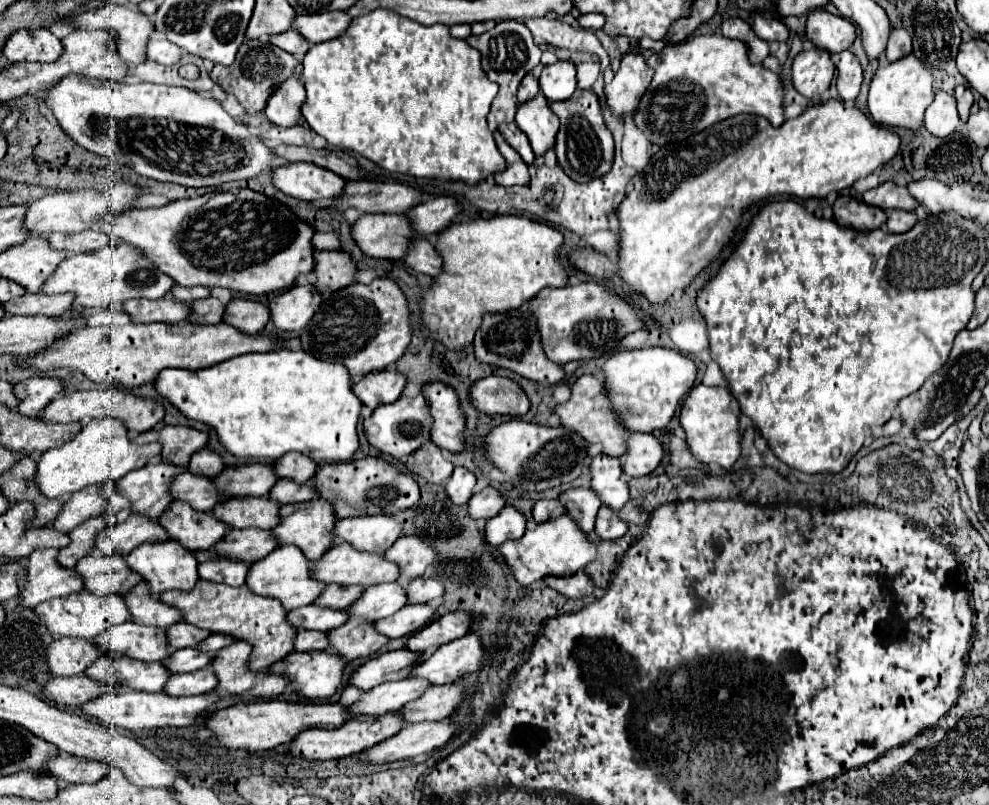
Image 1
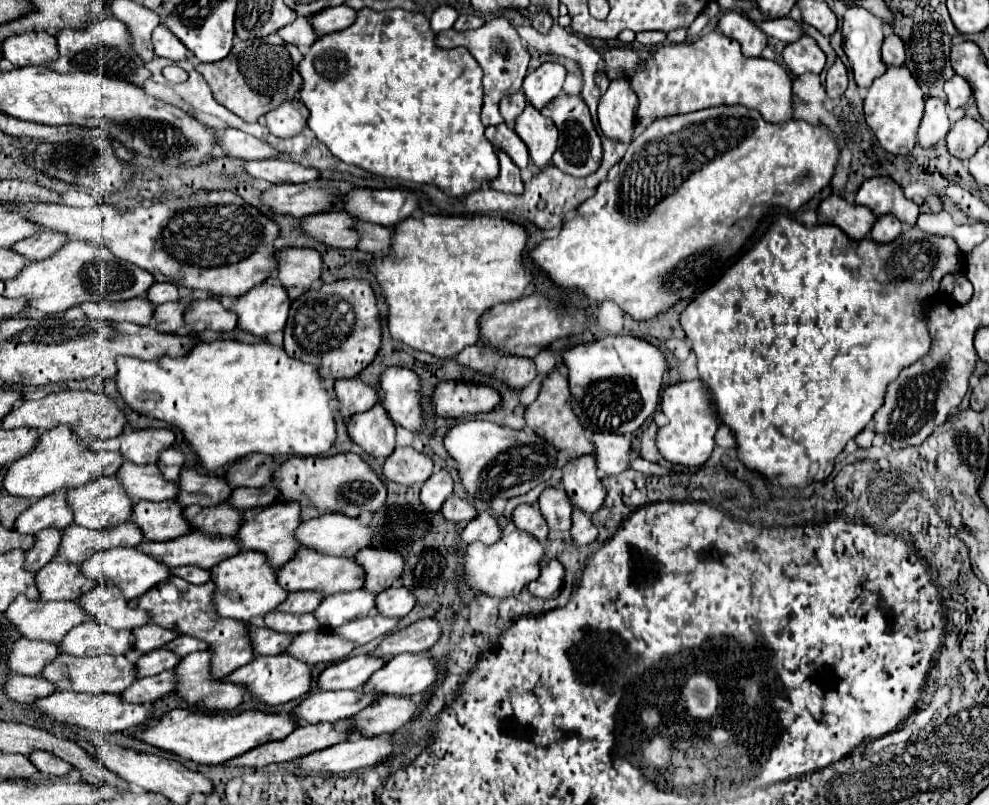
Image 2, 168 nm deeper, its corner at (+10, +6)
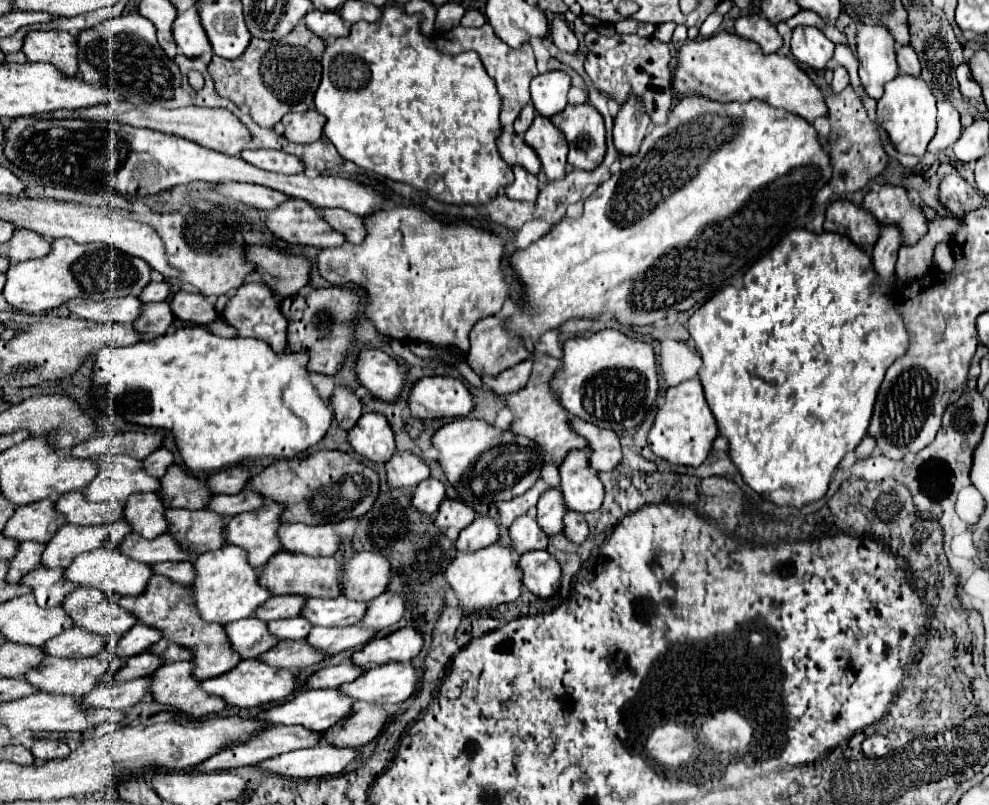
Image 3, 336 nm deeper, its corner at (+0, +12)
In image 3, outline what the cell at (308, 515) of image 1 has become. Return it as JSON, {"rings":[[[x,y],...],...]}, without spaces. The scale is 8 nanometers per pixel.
{"rings":[[[265,500],[259,510],[237,514],[227,524],[227,542],[243,546],[249,552],[249,562],[261,568],[283,546],[279,540],[279,526],[283,524],[283,504]]]}

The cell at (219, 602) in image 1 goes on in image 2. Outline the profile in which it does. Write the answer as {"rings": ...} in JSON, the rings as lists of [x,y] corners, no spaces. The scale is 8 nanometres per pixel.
{"rings":[[[171,576],[169,580],[153,586],[147,590],[143,596],[139,596],[135,602],[131,600],[129,606],[135,604],[135,608],[141,608],[149,614],[151,622],[175,630],[181,636],[197,636],[199,640],[205,640],[209,644],[211,652],[211,676],[213,678],[225,678],[229,672],[245,666],[247,662],[253,660],[253,650],[251,650],[251,640],[247,632],[247,624],[231,618],[221,618],[211,604],[213,598],[213,584],[189,584],[177,576]]]}

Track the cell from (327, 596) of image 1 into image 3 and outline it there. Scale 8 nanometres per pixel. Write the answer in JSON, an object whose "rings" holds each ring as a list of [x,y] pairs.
{"rings":[[[275,596],[271,598],[271,602],[267,602],[267,606],[263,606],[263,610],[257,610],[255,616],[269,622],[275,618],[293,618],[299,616],[303,606],[305,606],[307,598],[305,596]]]}

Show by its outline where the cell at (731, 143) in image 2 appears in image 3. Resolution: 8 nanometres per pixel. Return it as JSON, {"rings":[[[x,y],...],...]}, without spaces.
{"rings":[[[685,96],[675,102],[667,122],[653,126],[653,130],[643,138],[639,152],[621,156],[621,172],[617,176],[611,176],[609,182],[603,182],[585,200],[585,210],[579,218],[563,218],[559,224],[551,228],[549,234],[533,242],[529,248],[517,250],[511,256],[511,266],[519,276],[519,280],[525,284],[527,306],[521,308],[513,318],[507,318],[507,326],[511,334],[521,336],[529,344],[535,344],[543,332],[555,330],[571,318],[595,318],[603,314],[615,314],[617,322],[625,326],[645,326],[645,324],[655,324],[657,320],[663,320],[669,312],[683,312],[697,304],[703,304],[709,296],[713,296],[717,290],[729,284],[737,272],[751,268],[763,256],[763,252],[771,250],[775,242],[779,242],[779,238],[787,234],[785,230],[795,220],[803,218],[809,212],[811,198],[831,180],[831,172],[833,168],[831,168],[829,152],[821,146],[815,128],[801,116],[795,116],[787,110],[771,108],[761,100],[719,104],[699,96]]]}

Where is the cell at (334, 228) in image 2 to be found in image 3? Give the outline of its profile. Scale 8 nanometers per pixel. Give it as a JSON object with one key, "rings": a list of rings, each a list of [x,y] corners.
{"rings":[[[295,198],[271,210],[267,226],[279,240],[291,244],[333,248],[347,242],[347,238],[337,232],[313,204]]]}

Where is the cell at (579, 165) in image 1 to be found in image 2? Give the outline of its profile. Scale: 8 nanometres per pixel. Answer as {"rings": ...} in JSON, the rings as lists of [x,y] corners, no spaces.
{"rings":[[[559,94],[553,102],[549,102],[541,110],[541,114],[551,118],[555,122],[557,130],[559,130],[559,146],[557,146],[557,152],[553,154],[553,164],[559,170],[563,170],[565,174],[571,174],[571,176],[577,176],[577,178],[593,174],[601,164],[603,150],[601,150],[601,140],[599,140],[599,136],[595,132],[589,108],[583,102],[583,98],[581,96]]]}

